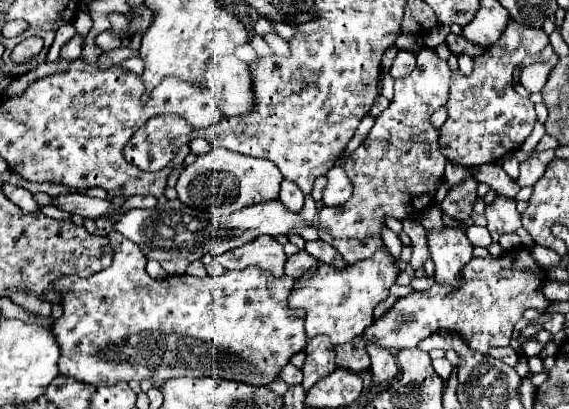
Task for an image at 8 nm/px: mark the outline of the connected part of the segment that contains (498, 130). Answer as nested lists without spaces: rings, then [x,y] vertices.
[[[511,20],[505,28],[505,34],[495,42],[495,46],[489,46],[487,52],[477,58],[477,66],[473,68],[471,76],[461,76],[459,72],[453,72],[449,98],[445,104],[447,120],[439,130],[439,146],[449,162],[461,164],[465,168],[477,168],[519,150],[519,146],[531,134],[537,116],[535,104],[529,98],[521,98],[511,86],[515,62],[511,62],[507,54],[527,52],[529,56],[541,52],[547,44],[549,36],[545,36],[543,30],[519,26]]]

